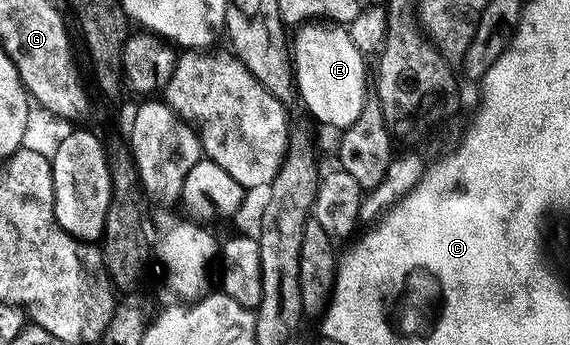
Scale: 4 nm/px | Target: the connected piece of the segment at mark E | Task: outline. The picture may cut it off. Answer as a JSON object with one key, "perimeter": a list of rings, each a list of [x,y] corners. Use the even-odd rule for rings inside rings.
{"perimeter":[[[313,19],[293,33],[296,34],[290,37],[290,56],[299,101],[308,108],[314,120],[329,125],[335,131],[348,129],[366,104],[365,54],[354,47],[354,39],[350,39],[347,28],[340,23]]]}

